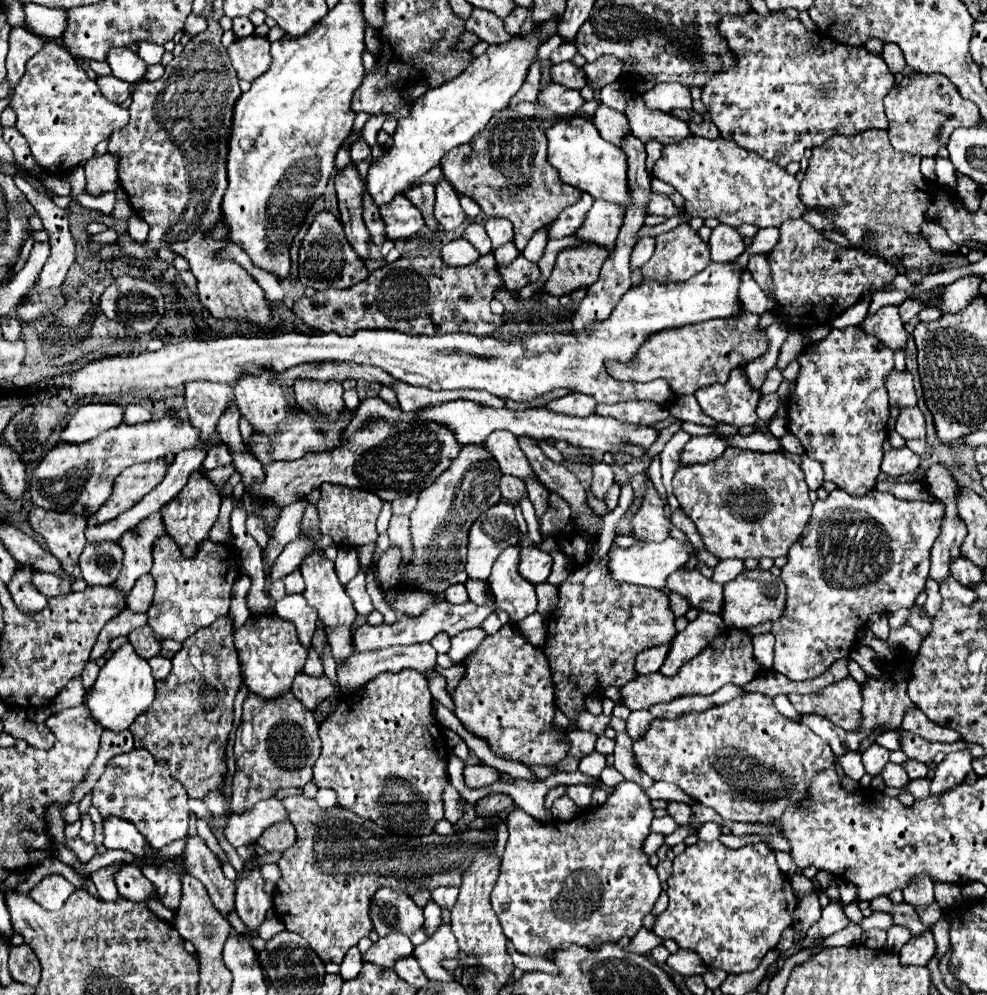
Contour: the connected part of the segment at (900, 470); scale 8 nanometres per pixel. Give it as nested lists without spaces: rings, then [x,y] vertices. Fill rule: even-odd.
[[[908,448],[904,450],[890,450],[884,454],[884,460],[882,460],[882,472],[892,476],[892,478],[900,478],[900,476],[908,476],[908,474],[914,474],[918,470],[918,462],[920,458],[910,452]]]

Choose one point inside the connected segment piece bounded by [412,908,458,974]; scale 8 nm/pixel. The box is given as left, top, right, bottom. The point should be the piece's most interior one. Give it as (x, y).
(442, 945)

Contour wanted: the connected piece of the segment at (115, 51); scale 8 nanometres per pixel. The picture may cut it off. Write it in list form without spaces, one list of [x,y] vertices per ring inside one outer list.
[[[112,48],[108,52],[108,64],[112,74],[128,84],[140,82],[148,70],[146,62],[130,48]]]

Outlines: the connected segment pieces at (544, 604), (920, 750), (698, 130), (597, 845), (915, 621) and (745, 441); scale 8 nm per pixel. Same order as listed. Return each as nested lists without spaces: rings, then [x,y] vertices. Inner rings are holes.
[[[544,582],[544,584],[536,584],[536,594],[538,594],[538,612],[546,618],[550,616],[550,612],[554,612],[556,604],[558,604],[558,586]]]
[[[900,730],[902,738],[902,752],[908,756],[908,758],[914,758],[914,760],[920,760],[922,764],[928,764],[934,760],[934,756],[938,752],[944,752],[946,754],[956,752],[964,746],[968,746],[968,742],[955,742],[955,743],[938,743],[929,742],[928,740],[922,740],[920,736],[914,736],[914,734],[908,734],[904,730]]]
[[[712,122],[688,124],[688,126],[690,126],[692,134],[698,134],[698,136],[704,136],[704,138],[710,138],[710,140],[714,140],[714,138],[720,138],[720,132],[718,132],[718,128],[714,128],[714,124],[712,124]]]
[[[620,782],[614,786],[614,792],[608,796],[608,800],[598,806],[592,812],[586,812],[570,822],[560,822],[560,820],[552,820],[552,822],[540,822],[536,818],[532,818],[530,814],[526,814],[522,808],[514,808],[508,816],[506,816],[506,826],[508,826],[508,842],[504,848],[504,858],[502,858],[502,868],[500,868],[500,876],[498,882],[492,890],[492,908],[502,924],[502,930],[506,934],[506,938],[514,944],[514,948],[522,954],[528,956],[550,956],[550,952],[554,952],[556,948],[568,948],[570,944],[578,944],[578,946],[588,946],[588,948],[596,948],[598,944],[604,942],[618,942],[622,936],[632,938],[644,922],[644,916],[652,912],[662,888],[660,888],[660,880],[656,870],[650,866],[648,856],[642,852],[642,844],[646,840],[646,836],[650,834],[650,824],[654,820],[654,808],[650,804],[650,798],[646,796],[646,792],[634,784],[634,782]]]
[[[914,604],[914,606],[910,608],[910,616],[908,616],[908,620],[906,620],[906,626],[912,626],[914,630],[918,630],[920,636],[922,636],[922,640],[926,640],[926,636],[930,636],[932,618],[926,614],[924,606]]]
[[[754,432],[754,434],[748,434],[748,436],[728,436],[728,446],[738,446],[738,448],[744,448],[744,450],[758,450],[758,452],[776,452],[776,450],[782,450],[780,442],[772,436],[772,434],[760,434],[760,432]]]

